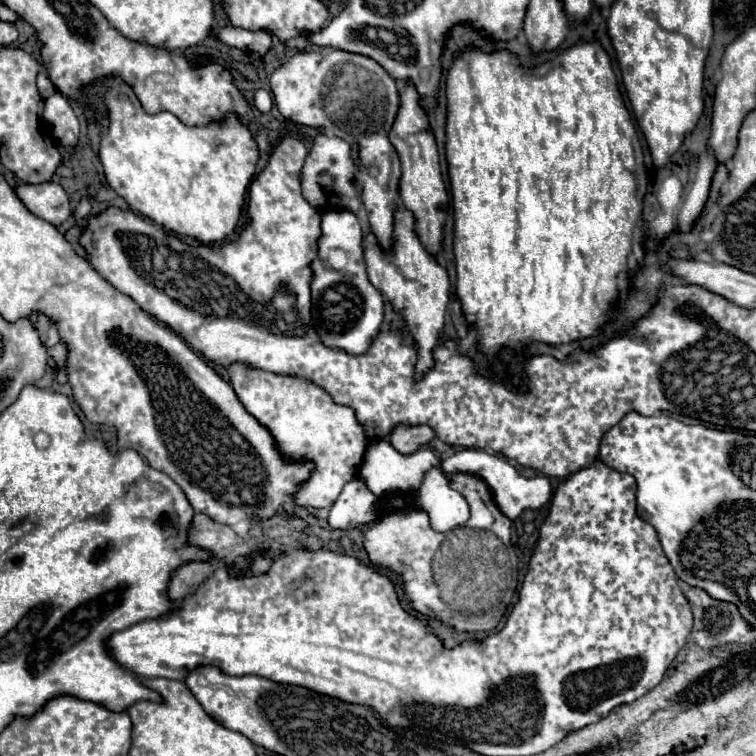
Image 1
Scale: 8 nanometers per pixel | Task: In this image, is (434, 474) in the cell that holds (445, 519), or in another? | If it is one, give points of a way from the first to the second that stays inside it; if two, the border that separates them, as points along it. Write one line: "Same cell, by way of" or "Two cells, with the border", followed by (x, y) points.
Same cell, by way of (438, 496)

